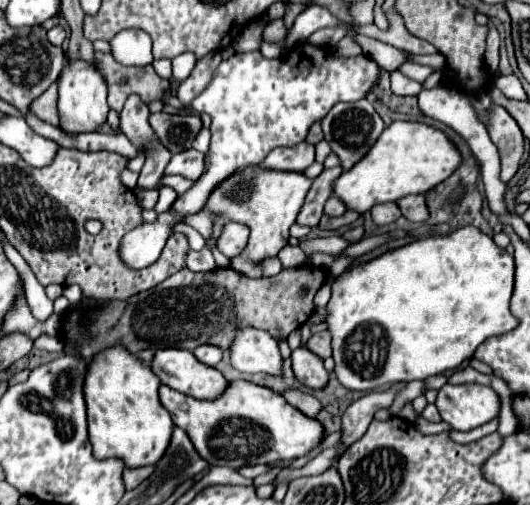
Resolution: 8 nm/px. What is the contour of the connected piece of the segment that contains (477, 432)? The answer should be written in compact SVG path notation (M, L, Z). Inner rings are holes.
M492 419L490 423L482 425L468 432L450 431L450 439L460 444L468 444L494 433L498 427L498 421Z

